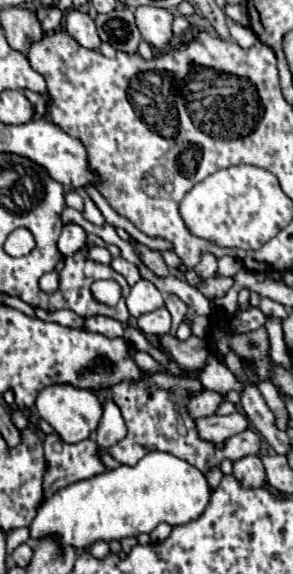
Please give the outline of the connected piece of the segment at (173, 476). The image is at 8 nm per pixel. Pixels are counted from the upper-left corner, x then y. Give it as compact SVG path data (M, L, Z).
M149 452L135 466L123 464L61 488L39 506L29 530L33 540L55 534L63 546L85 550L97 540L111 542L141 532L149 534L161 522L169 526L189 524L205 512L209 498L211 488L203 472L167 452Z

